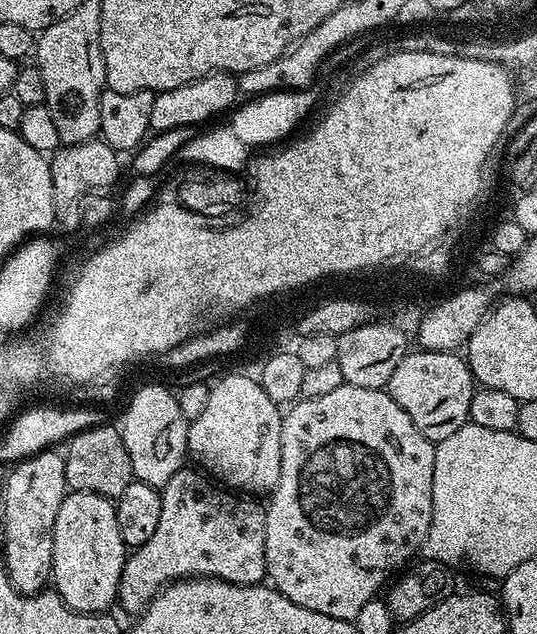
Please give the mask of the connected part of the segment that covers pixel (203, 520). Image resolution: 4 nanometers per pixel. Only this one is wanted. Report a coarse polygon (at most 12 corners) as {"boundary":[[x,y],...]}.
{"boundary":[[191,467],[127,554],[119,608],[266,577],[266,509]]}

